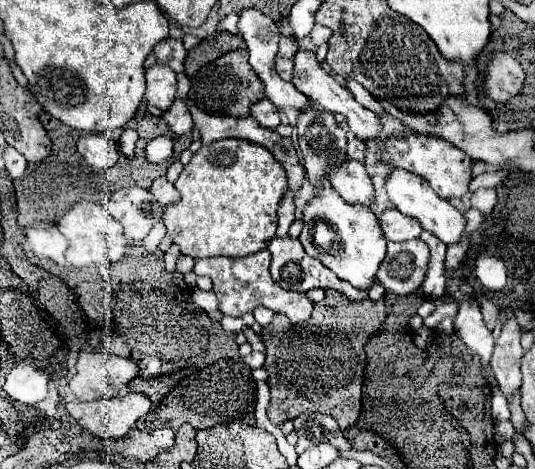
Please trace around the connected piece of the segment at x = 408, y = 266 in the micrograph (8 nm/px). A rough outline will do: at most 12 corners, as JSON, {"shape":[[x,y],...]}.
{"shape":[[387,242],[377,280],[413,294],[429,270],[429,246]]}

